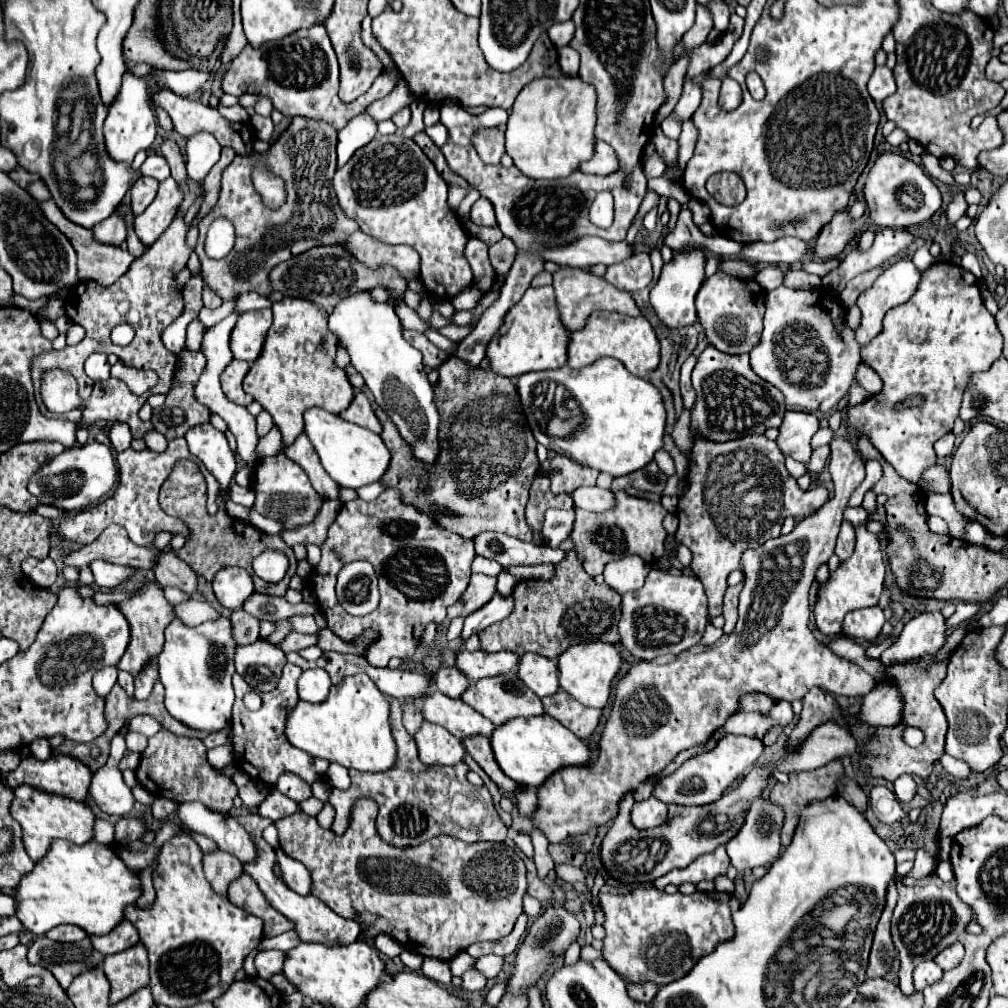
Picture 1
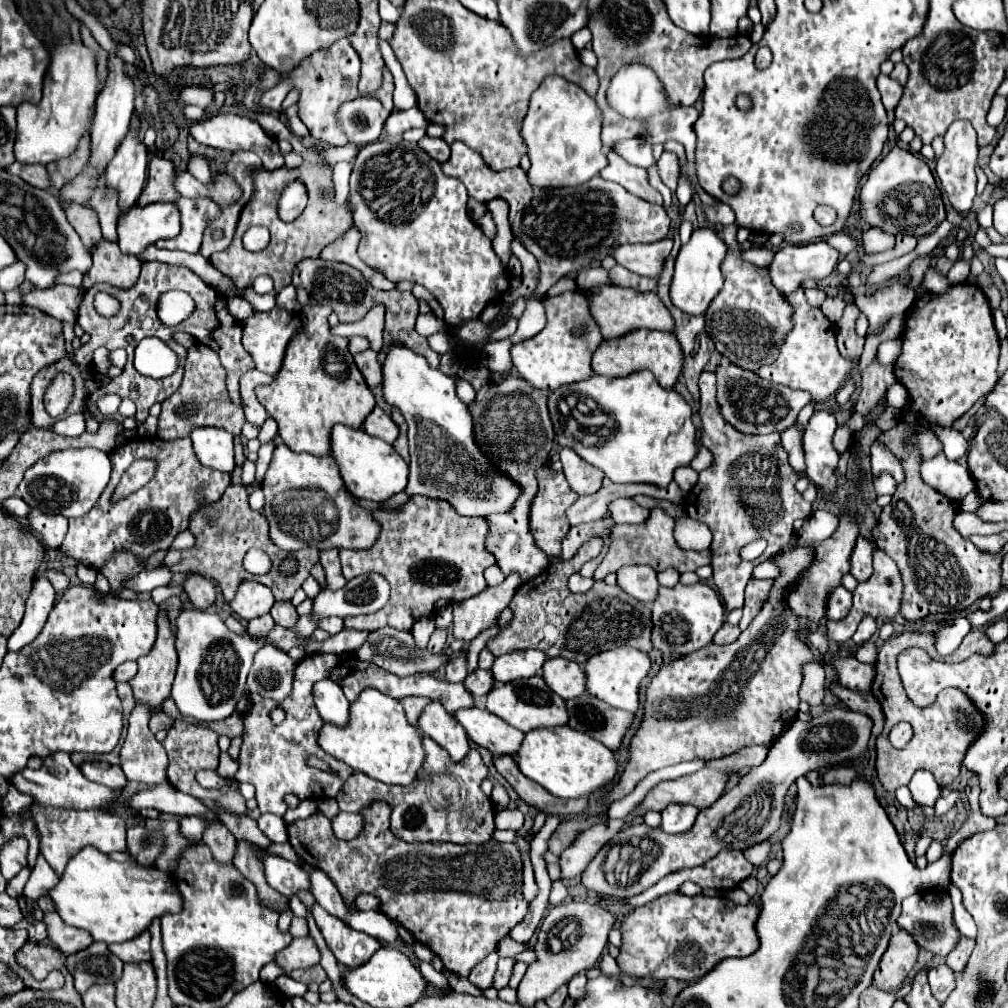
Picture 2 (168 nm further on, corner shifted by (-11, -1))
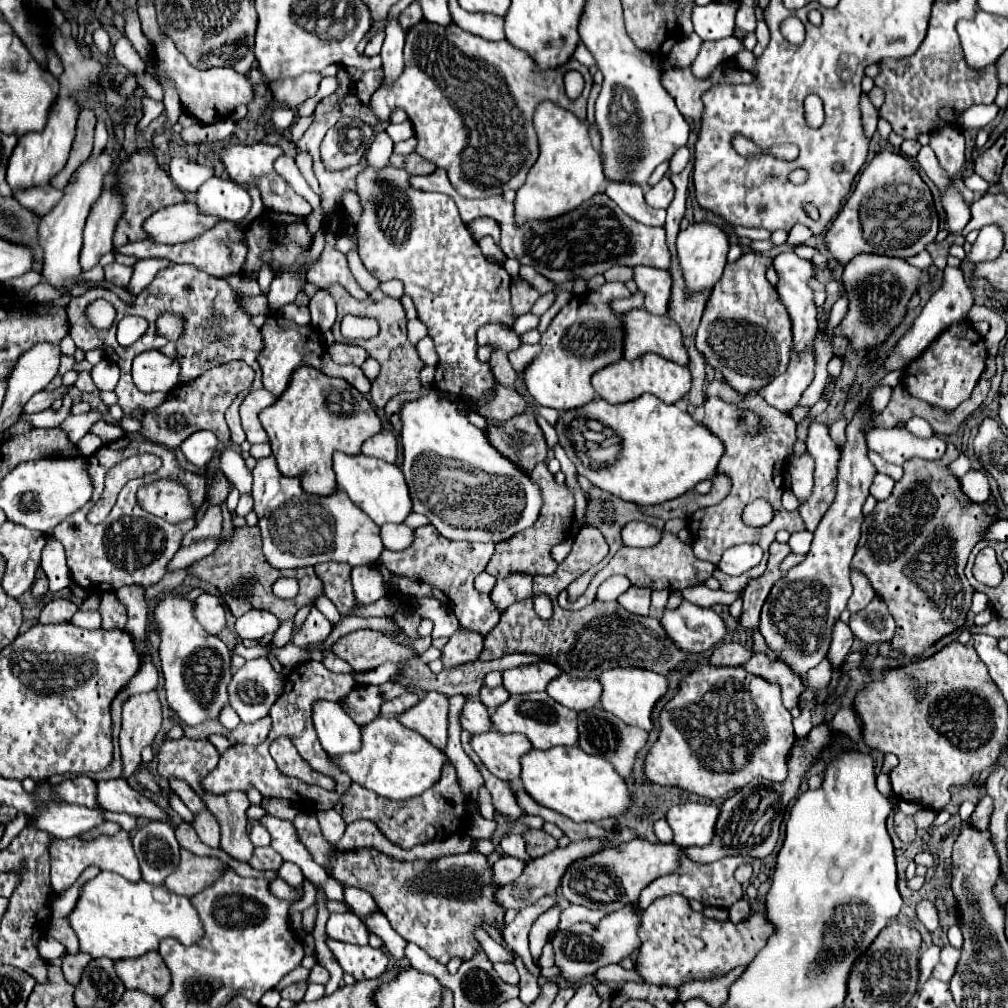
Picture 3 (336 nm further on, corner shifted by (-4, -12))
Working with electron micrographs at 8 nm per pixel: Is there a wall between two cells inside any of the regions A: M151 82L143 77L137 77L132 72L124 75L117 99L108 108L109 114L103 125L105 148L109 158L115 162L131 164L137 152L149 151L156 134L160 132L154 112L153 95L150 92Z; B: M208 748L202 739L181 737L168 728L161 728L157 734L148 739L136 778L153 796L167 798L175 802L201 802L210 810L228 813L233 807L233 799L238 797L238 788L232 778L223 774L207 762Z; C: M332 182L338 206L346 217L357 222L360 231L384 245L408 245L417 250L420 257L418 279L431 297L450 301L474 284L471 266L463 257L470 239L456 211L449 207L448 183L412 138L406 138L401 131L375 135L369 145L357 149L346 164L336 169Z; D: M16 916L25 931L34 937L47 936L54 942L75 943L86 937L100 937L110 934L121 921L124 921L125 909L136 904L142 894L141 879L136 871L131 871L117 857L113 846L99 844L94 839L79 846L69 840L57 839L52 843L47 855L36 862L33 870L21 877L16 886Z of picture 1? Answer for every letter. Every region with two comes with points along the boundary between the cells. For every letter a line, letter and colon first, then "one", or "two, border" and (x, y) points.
A: one
B: one
C: one
D: two, border (43, 934), (55, 925), (73, 924), (78, 925), (87, 936)

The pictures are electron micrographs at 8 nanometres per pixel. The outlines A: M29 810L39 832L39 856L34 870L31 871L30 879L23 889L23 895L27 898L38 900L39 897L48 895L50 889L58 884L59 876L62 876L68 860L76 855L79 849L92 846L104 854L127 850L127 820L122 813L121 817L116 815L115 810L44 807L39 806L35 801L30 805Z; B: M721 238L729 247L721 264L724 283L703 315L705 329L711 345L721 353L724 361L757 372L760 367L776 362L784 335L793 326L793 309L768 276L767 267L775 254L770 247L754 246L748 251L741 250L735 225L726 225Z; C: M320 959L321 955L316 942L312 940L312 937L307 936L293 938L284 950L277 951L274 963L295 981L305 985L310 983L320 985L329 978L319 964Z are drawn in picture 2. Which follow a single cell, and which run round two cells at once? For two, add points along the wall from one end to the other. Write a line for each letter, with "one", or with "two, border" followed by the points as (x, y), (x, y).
A: two, border (39, 854), (47, 864), (59, 875)
B: two, border (741, 250), (740, 256), (744, 260), (766, 268)
C: two, border (318, 964), (316, 963), (307, 968), (297, 968), (288, 973)

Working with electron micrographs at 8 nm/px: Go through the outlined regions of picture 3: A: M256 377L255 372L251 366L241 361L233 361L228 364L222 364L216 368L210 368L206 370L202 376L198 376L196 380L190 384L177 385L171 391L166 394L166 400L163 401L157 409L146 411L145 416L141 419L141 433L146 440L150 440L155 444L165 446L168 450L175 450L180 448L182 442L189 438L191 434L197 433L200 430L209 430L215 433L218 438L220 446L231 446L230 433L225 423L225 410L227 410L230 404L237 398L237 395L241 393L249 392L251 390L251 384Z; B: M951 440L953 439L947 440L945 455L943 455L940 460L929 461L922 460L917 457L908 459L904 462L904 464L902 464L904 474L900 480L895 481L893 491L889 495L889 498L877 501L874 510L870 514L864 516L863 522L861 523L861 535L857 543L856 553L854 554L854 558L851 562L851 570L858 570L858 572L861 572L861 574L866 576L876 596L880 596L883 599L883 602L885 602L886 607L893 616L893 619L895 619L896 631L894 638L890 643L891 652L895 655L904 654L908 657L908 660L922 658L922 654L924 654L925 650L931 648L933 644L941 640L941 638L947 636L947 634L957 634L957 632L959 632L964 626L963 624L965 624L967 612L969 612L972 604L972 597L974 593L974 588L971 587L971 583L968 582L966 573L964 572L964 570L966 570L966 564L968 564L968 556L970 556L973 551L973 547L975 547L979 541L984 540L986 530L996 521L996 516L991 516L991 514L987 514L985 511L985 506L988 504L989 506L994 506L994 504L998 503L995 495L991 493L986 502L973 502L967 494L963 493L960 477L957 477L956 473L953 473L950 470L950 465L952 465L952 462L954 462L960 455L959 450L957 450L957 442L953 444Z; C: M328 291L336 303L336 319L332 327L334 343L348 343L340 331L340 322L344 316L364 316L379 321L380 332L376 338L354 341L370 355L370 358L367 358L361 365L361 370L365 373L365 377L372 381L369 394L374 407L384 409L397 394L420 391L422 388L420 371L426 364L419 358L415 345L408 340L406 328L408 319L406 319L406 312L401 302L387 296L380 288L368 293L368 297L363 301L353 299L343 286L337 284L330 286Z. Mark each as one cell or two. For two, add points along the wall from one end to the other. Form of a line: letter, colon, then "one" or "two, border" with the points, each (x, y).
A: one
B: one
C: two, border (370, 357), (380, 366), (379, 373), (372, 381)

